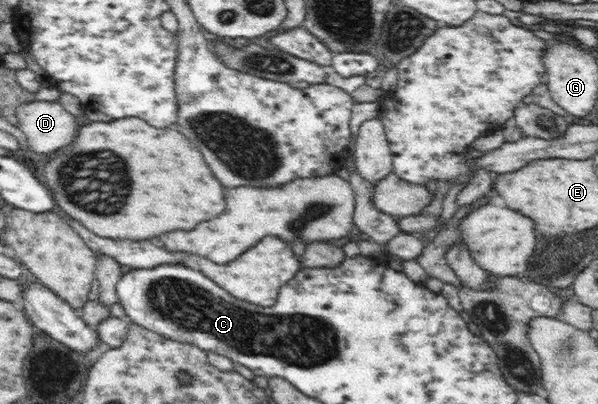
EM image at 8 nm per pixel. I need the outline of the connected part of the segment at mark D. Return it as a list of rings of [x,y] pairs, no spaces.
[[[58,101],[27,102],[18,106],[16,114],[16,126],[26,135],[29,148],[38,154],[64,149],[78,134],[77,118]]]

